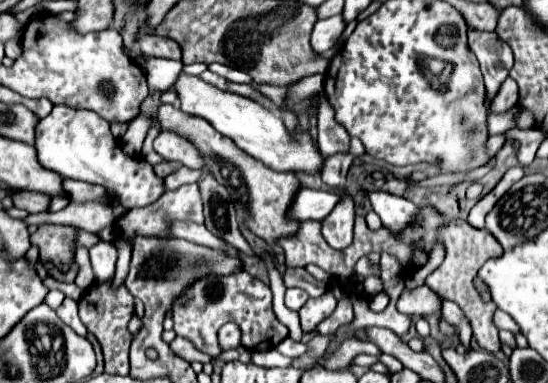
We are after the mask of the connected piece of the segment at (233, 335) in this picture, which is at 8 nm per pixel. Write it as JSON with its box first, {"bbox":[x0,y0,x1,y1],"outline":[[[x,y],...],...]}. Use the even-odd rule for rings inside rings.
{"bbox":[219,323,241,349],"outline":[[[227,323],[221,331],[219,331],[219,341],[223,349],[231,349],[231,347],[239,347],[241,345],[241,331],[235,323]]]}

